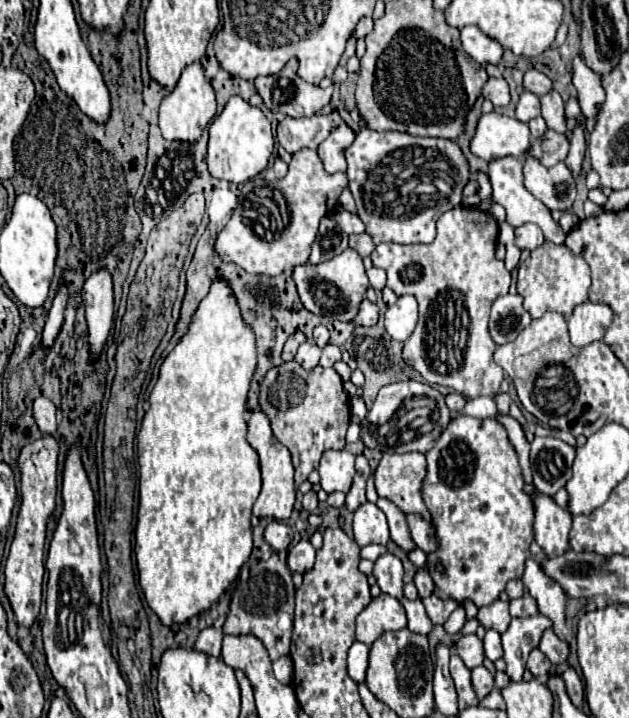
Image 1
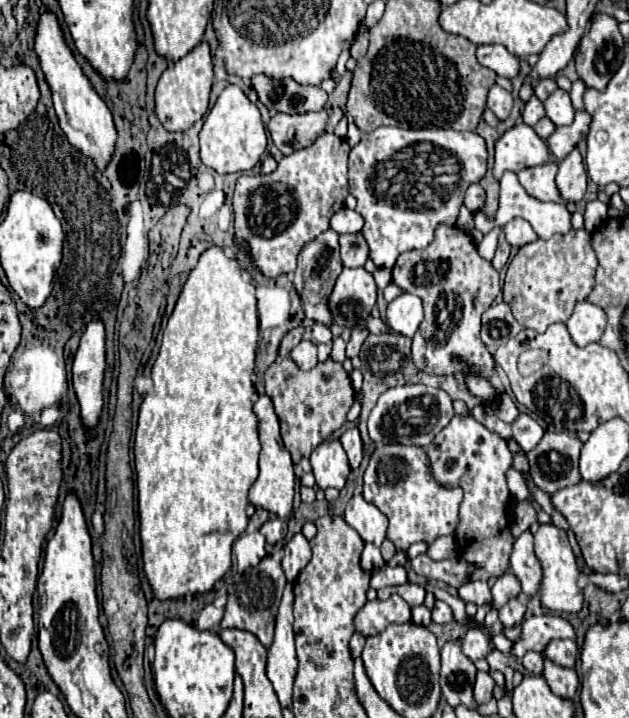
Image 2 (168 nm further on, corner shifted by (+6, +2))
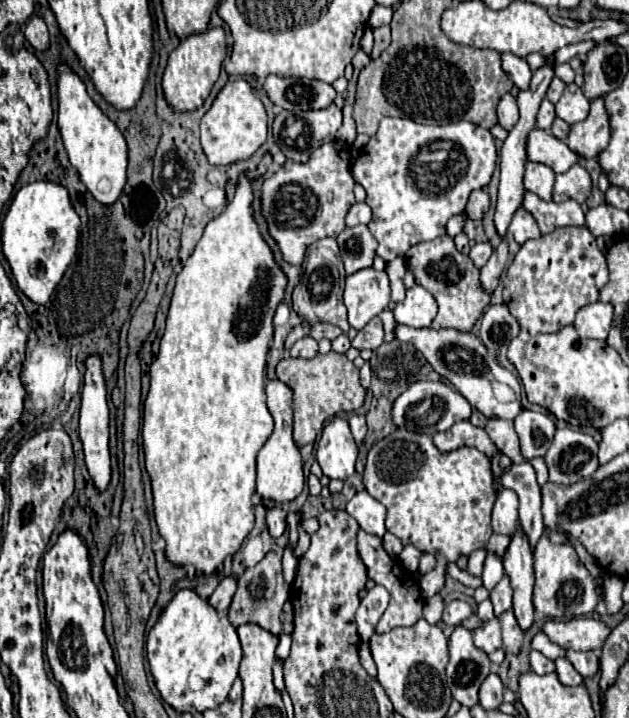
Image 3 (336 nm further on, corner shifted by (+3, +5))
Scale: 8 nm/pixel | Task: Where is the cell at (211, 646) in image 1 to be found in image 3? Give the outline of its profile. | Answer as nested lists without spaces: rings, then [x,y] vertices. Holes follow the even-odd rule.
[[[233,576],[223,578],[223,580],[219,582],[219,586],[215,588],[215,592],[209,596],[209,604],[215,606],[219,612],[227,610],[229,604],[231,604],[231,600],[233,600],[235,590],[237,590],[237,582],[235,582],[235,578],[233,578]]]

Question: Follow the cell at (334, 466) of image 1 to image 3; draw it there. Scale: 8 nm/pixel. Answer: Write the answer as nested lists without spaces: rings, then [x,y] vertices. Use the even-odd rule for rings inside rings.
[[[339,416],[329,420],[323,428],[321,440],[315,450],[323,474],[337,480],[349,478],[355,472],[357,452],[359,448],[351,436],[349,422]]]

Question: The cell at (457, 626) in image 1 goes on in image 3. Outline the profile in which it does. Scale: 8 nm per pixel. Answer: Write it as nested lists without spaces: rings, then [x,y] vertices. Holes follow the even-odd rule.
[[[557,658],[557,676],[565,686],[579,686],[583,682],[583,676],[573,668],[573,664],[567,658]]]

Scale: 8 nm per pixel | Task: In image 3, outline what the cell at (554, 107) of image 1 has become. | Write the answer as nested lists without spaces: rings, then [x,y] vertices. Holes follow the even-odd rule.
[[[567,84],[561,100],[555,104],[555,110],[557,116],[563,118],[567,124],[575,124],[589,116],[589,100],[577,84]]]

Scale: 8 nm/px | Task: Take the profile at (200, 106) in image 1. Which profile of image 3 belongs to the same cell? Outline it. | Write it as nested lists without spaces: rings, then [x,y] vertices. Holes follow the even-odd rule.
[[[209,28],[199,34],[191,34],[169,54],[169,62],[163,74],[163,92],[175,112],[187,112],[201,108],[209,96],[213,84],[219,78],[221,62],[227,56],[227,40],[223,28]]]

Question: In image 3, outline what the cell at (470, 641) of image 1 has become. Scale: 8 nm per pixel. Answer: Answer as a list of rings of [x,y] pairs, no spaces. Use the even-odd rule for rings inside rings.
[[[497,618],[483,622],[483,626],[475,630],[475,646],[485,650],[487,654],[491,654],[503,646],[501,644],[501,628],[499,628]]]

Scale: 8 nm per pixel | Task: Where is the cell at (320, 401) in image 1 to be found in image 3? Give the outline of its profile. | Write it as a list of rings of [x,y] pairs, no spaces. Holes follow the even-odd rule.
[[[327,352],[317,354],[315,358],[283,358],[277,364],[277,376],[281,382],[293,388],[293,408],[295,408],[295,424],[293,438],[297,446],[315,442],[315,436],[325,424],[325,418],[337,416],[341,412],[355,412],[365,402],[365,388],[359,382],[359,368],[347,360],[345,354]]]

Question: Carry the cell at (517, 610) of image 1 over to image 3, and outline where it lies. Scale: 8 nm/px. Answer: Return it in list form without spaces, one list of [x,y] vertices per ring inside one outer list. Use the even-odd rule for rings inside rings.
[[[511,610],[503,612],[499,616],[499,620],[501,620],[501,630],[503,630],[503,648],[509,654],[519,654],[521,646],[523,646],[523,632],[521,632],[513,612]]]

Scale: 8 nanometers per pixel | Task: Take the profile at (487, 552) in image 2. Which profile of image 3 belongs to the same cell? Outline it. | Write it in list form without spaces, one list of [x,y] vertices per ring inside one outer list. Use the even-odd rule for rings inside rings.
[[[469,420],[453,424],[447,432],[437,432],[433,436],[433,442],[441,452],[449,452],[459,446],[475,446],[485,454],[491,454],[491,450],[495,452],[495,444],[487,436],[487,432],[481,428],[475,428]]]

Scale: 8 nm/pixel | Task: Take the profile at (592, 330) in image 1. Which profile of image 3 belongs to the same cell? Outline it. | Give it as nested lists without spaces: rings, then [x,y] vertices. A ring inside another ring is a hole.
[[[605,302],[587,304],[577,312],[575,330],[581,338],[605,340],[611,328],[611,320],[613,320],[611,304],[605,304]]]

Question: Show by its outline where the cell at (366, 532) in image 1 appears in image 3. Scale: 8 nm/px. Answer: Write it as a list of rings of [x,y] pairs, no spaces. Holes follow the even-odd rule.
[[[367,490],[357,492],[349,504],[347,512],[357,520],[359,528],[383,538],[385,534],[385,506],[377,502],[373,496],[369,496]]]

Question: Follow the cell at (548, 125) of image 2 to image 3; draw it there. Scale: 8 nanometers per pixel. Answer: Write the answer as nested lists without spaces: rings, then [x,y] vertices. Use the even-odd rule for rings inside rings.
[[[557,118],[555,122],[553,122],[553,126],[551,126],[551,134],[553,136],[557,136],[559,140],[567,140],[567,134],[569,134],[569,130],[571,130],[571,126],[567,124],[567,122],[563,122],[561,118]]]

